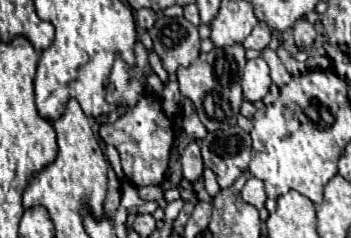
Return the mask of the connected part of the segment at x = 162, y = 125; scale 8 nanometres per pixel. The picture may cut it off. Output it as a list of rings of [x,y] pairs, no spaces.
[[[144,94],[140,102],[134,108],[130,108],[124,116],[120,116],[114,124],[100,124],[98,134],[106,144],[112,144],[120,152],[124,174],[134,186],[138,188],[150,186],[150,184],[158,186],[164,182],[170,150],[174,142],[174,130],[172,130],[172,122],[166,118],[162,110],[158,96]]]

